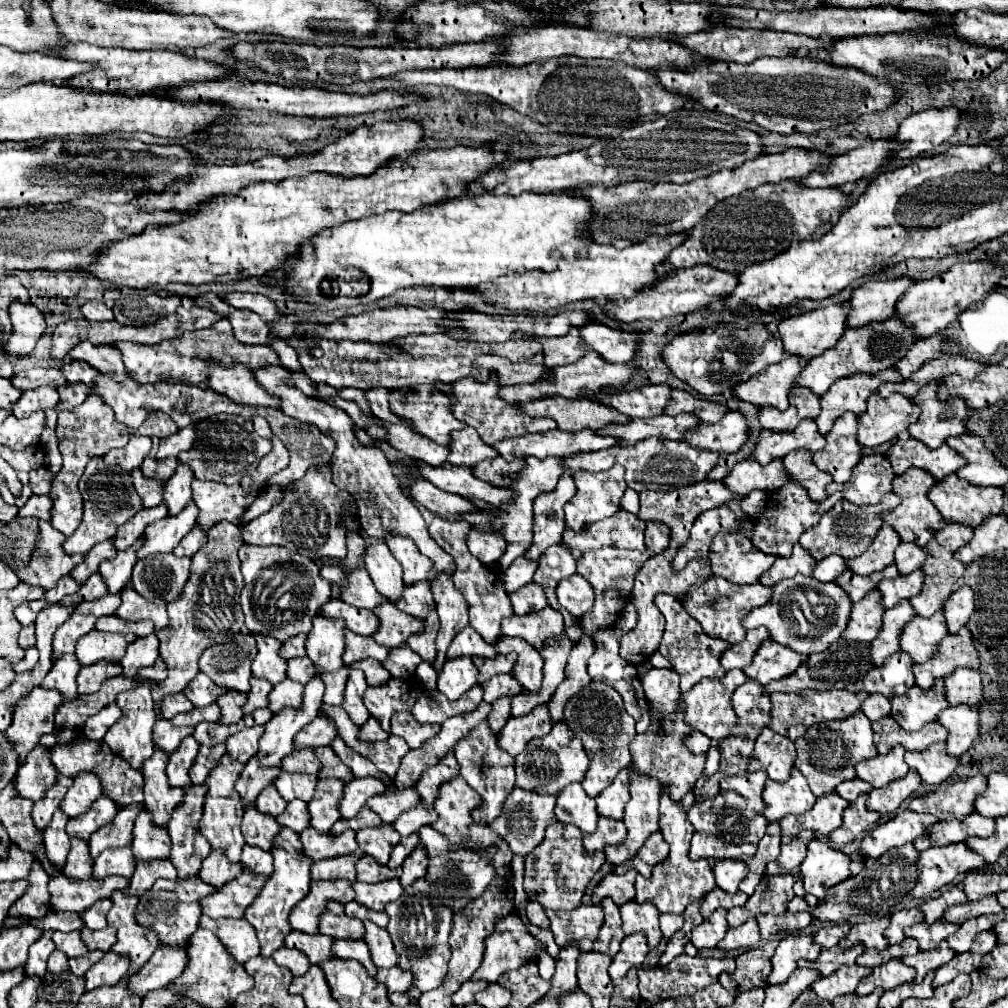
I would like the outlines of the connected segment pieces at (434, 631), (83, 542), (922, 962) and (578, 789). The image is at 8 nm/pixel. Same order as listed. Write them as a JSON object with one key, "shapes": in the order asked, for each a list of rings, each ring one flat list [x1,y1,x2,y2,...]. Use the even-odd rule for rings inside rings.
{"shapes":[[[432,611,432,613,428,613,428,617,426,617,424,631,408,637,406,643,408,643,408,647,414,649,414,653,418,653,424,661,432,663,432,661,436,659,436,647,434,647,436,635,438,635,438,613]],[[92,459,78,483,80,493,84,497,84,519,76,533,66,539,64,551,66,553,88,553,96,543,112,539,122,523,126,523,130,517,134,517,140,507,140,497,136,497,136,491,132,489,132,475,124,473,122,469,112,469,104,465,102,459]],[[944,943,928,953,918,953,918,955,912,955,912,957,904,957,902,961,910,967,916,969,916,977,914,977,914,983,920,983,928,971,936,971,938,967,950,963,954,957,952,949,948,949]],[[580,783,568,785,558,795,556,819,560,823,576,825,582,833,594,833,598,823,596,801,584,793]]]}

